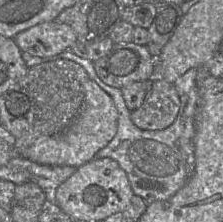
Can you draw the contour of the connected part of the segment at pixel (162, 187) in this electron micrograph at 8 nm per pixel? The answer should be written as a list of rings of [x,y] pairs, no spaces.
[[[71,50],[42,58],[22,52],[22,58],[27,67],[58,59],[74,61],[85,69],[91,80],[111,96],[118,112],[117,132],[108,145],[97,152],[95,158],[115,160],[126,172],[134,194],[147,203],[167,200],[191,178],[195,169],[195,119],[200,103],[196,84],[197,68],[190,68],[173,83],[180,99],[179,111],[174,122],[162,130],[144,130],[132,122],[131,111],[125,103],[121,89],[104,83],[97,75],[92,61],[77,56]]]

